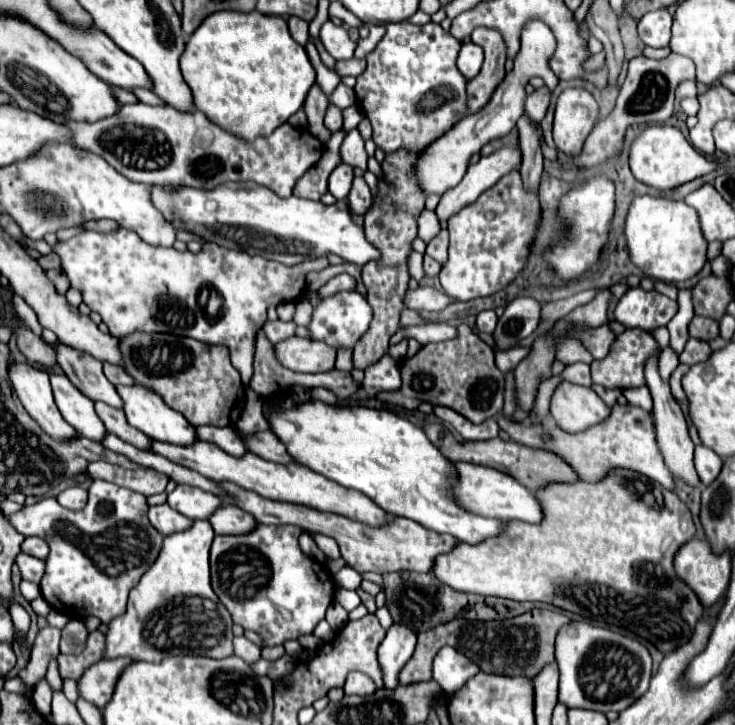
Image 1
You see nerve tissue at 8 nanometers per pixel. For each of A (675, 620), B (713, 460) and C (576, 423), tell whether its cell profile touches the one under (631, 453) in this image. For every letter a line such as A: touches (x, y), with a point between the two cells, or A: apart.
A: touches (636, 472)
B: apart
C: touches (583, 430)

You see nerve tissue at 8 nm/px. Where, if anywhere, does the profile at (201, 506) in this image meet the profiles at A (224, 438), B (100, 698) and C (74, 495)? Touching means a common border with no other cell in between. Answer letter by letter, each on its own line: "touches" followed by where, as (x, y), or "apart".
A: apart
B: apart
C: apart

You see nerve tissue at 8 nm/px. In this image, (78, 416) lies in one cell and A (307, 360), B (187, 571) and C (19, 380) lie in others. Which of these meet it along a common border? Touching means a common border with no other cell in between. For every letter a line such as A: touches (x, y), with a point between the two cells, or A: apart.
A: apart
B: apart
C: touches (58, 409)

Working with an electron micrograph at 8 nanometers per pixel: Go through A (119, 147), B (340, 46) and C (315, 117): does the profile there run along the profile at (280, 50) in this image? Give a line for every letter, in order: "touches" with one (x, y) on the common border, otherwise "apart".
A: touches (233, 132)
B: apart
C: touches (306, 96)

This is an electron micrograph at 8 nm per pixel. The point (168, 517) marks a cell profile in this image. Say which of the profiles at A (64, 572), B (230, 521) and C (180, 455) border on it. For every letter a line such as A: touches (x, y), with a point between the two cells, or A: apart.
A: touches (151, 524)
B: apart
C: apart

